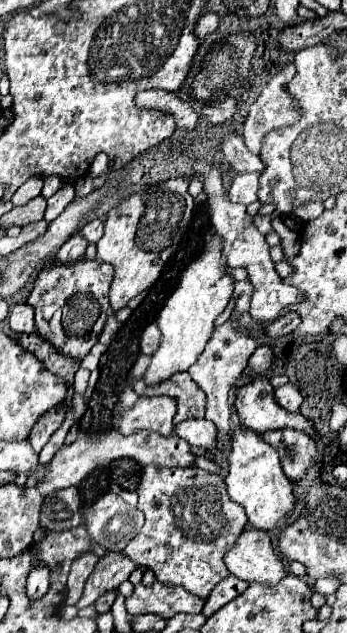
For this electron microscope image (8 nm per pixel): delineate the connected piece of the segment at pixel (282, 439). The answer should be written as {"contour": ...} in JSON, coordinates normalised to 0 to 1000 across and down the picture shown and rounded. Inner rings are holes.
{"contour":[[[790,678],[790,681],[767,681],[755,687],[755,694],[801,712],[818,750],[836,760],[870,757],[882,741],[899,735],[899,728],[911,722],[911,700],[876,681]]]}

